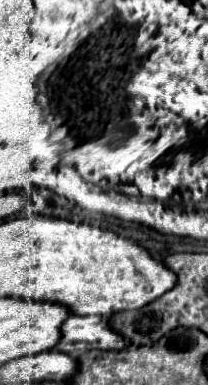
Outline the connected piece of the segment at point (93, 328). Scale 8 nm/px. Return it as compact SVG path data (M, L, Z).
M69 316L61 324L61 340L59 340L57 348L51 348L51 352L65 352L65 354L77 358L79 354L83 354L87 350L95 350L95 348L97 350L123 350L127 346L129 346L129 342L109 326L109 318L103 318L103 316Z

